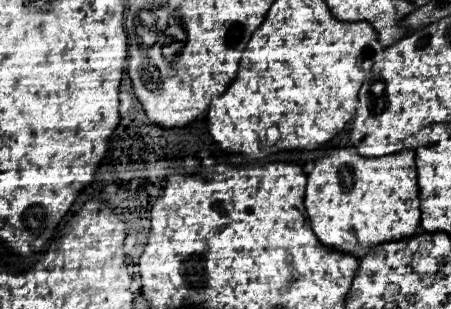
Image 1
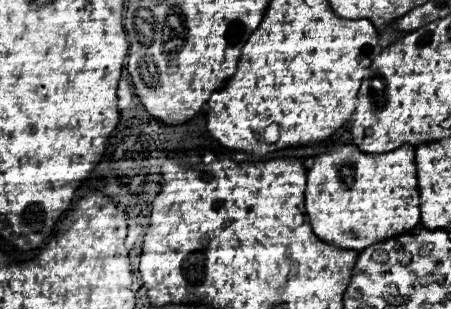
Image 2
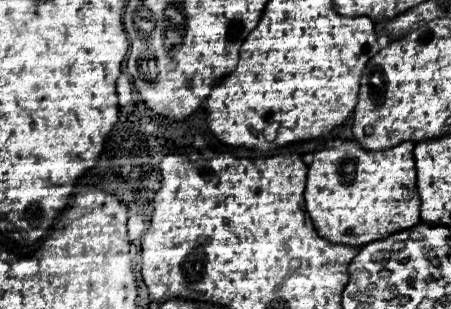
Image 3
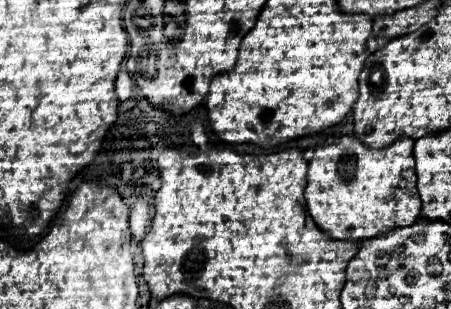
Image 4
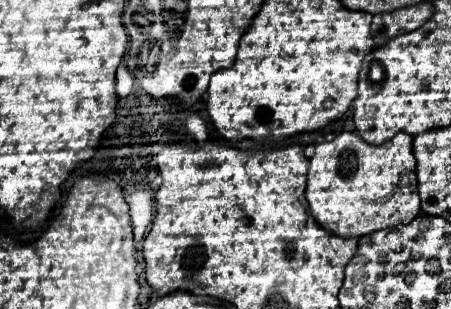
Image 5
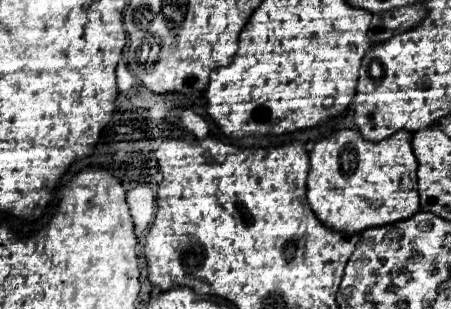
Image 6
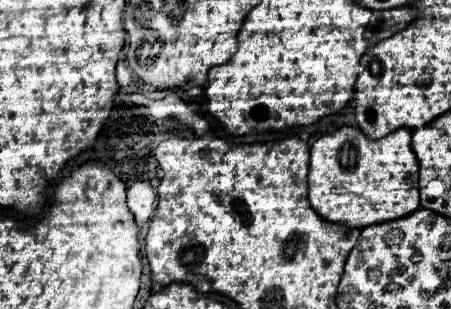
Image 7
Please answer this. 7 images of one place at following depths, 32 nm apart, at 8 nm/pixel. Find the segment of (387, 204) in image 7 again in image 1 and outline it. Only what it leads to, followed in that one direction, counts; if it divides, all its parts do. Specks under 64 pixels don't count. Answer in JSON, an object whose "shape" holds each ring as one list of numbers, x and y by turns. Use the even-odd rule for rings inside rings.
{"shape":[[340,148,318,160,308,174,304,204,318,240,326,248,358,260,376,244,418,236,422,226,414,152,362,158,356,148]]}

